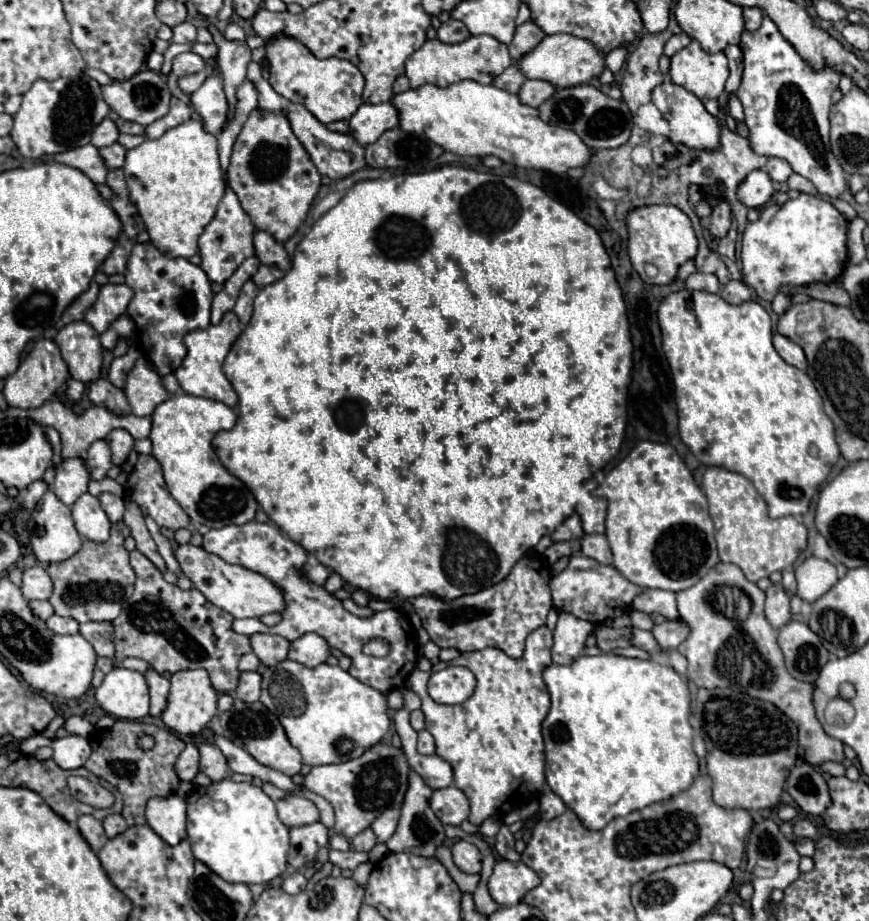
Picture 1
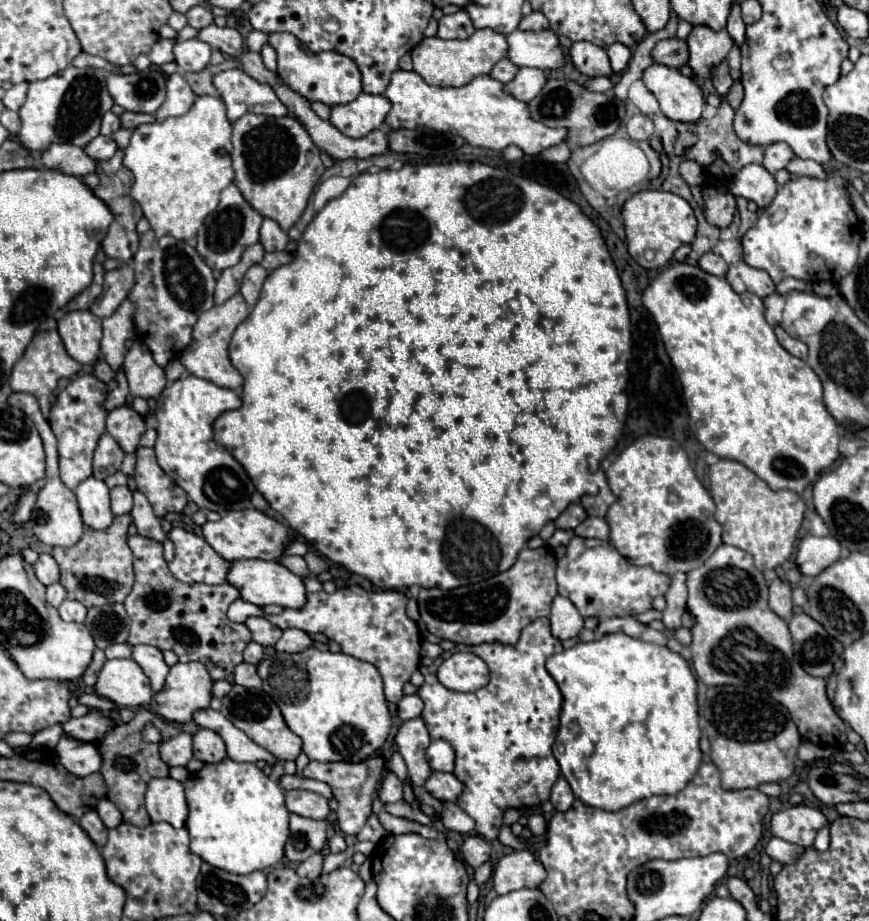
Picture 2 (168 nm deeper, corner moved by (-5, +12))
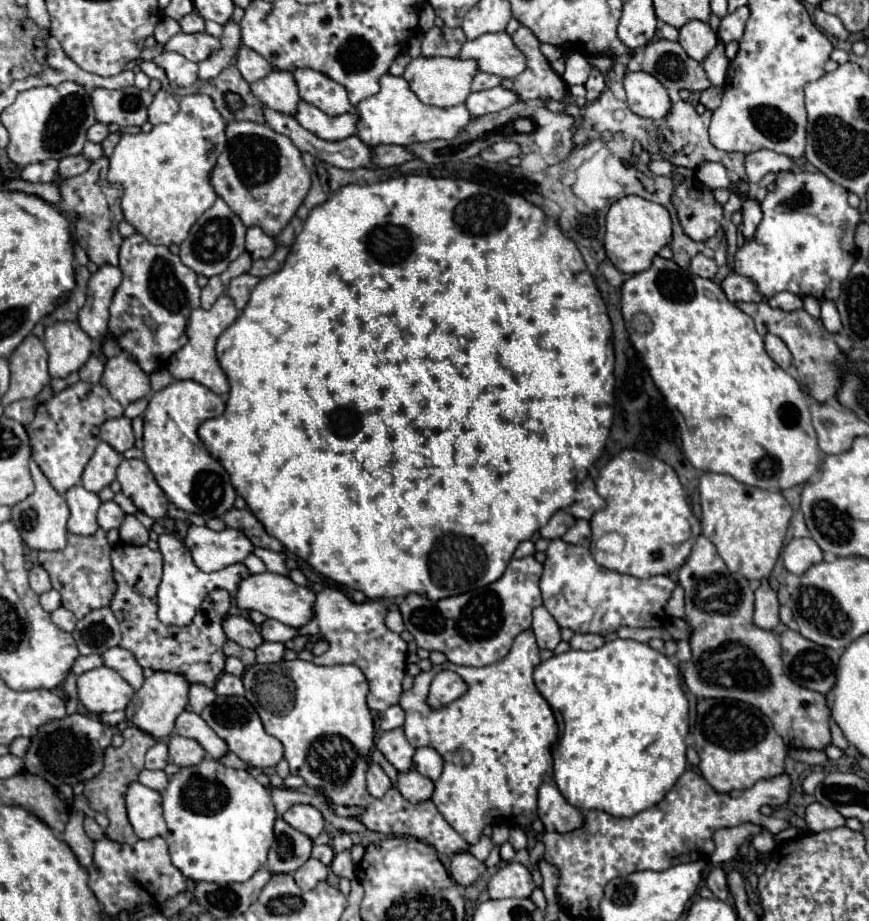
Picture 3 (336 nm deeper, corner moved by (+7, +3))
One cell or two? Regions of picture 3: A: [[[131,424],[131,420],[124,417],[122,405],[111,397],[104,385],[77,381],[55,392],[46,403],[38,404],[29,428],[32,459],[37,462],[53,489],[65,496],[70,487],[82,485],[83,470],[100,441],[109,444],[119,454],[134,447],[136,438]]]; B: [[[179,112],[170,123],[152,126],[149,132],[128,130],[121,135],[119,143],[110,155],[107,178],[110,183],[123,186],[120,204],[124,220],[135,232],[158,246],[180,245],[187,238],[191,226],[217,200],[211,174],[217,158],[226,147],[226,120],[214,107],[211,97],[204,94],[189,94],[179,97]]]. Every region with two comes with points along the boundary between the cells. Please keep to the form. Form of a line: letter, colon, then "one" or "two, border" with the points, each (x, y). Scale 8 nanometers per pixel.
A: two, border (123, 416), (109, 417), (99, 427), (98, 437), (100, 440)
B: one

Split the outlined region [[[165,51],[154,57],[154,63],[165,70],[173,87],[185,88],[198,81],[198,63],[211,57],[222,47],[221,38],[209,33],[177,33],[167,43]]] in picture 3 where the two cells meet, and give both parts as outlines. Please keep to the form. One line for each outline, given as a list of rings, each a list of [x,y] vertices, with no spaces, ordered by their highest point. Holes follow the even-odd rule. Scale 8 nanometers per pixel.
[[[177,33],[167,43],[164,43],[164,49],[173,51],[186,57],[188,61],[200,63],[211,57],[216,51],[220,51],[222,47],[221,38],[213,37],[209,33]]]
[[[165,50],[161,55],[154,57],[154,63],[165,70],[173,87],[190,87],[198,81],[198,64],[188,61],[179,53]]]

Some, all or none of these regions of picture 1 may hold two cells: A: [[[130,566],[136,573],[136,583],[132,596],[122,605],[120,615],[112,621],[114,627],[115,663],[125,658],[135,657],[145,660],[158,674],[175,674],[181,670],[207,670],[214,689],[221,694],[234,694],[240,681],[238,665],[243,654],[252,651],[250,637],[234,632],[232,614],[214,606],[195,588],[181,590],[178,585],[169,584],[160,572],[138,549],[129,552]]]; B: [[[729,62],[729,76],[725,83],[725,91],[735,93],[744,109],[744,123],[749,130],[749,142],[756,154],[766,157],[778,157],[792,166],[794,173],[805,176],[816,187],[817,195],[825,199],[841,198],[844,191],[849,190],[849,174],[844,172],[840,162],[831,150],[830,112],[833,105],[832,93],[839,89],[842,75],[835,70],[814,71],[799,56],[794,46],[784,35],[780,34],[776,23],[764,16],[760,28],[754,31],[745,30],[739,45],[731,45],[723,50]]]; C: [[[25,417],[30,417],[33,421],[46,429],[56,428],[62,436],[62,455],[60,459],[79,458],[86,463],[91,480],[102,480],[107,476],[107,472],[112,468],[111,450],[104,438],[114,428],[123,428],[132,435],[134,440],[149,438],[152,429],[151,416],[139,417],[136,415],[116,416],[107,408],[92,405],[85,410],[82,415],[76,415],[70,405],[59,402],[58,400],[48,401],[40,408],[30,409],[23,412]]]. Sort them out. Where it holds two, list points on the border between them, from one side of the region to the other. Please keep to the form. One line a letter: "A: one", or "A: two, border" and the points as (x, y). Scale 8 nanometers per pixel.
A: one
B: two, border (739, 44), (742, 55), (742, 72), (740, 83), (735, 93)
C: two, border (103, 439), (96, 439), (87, 448), (86, 463)

